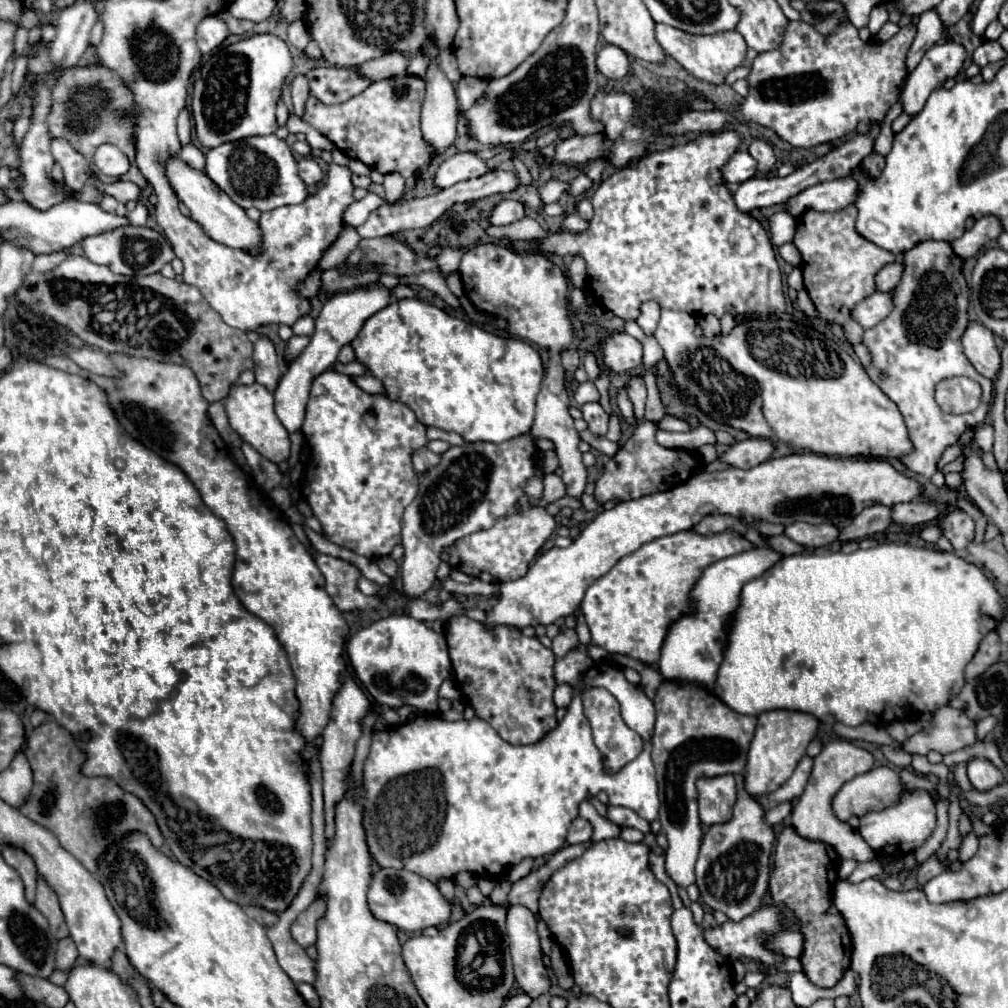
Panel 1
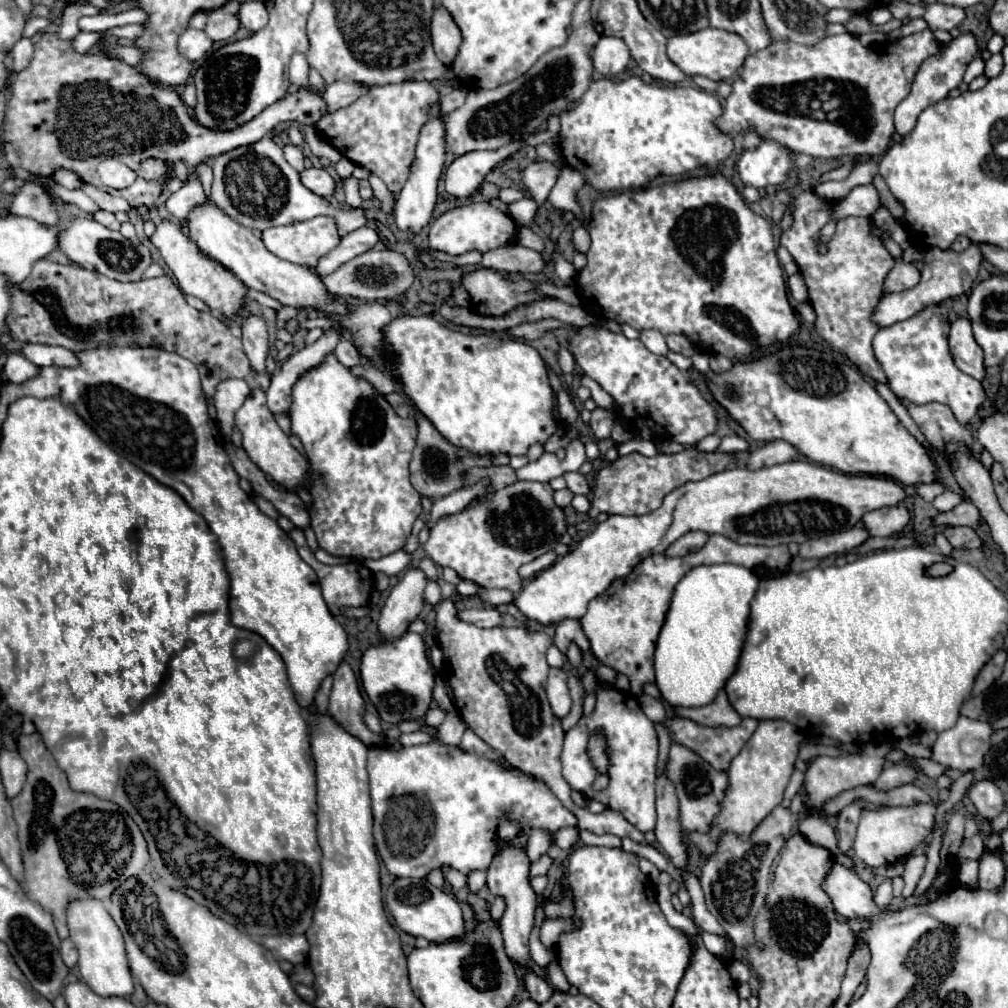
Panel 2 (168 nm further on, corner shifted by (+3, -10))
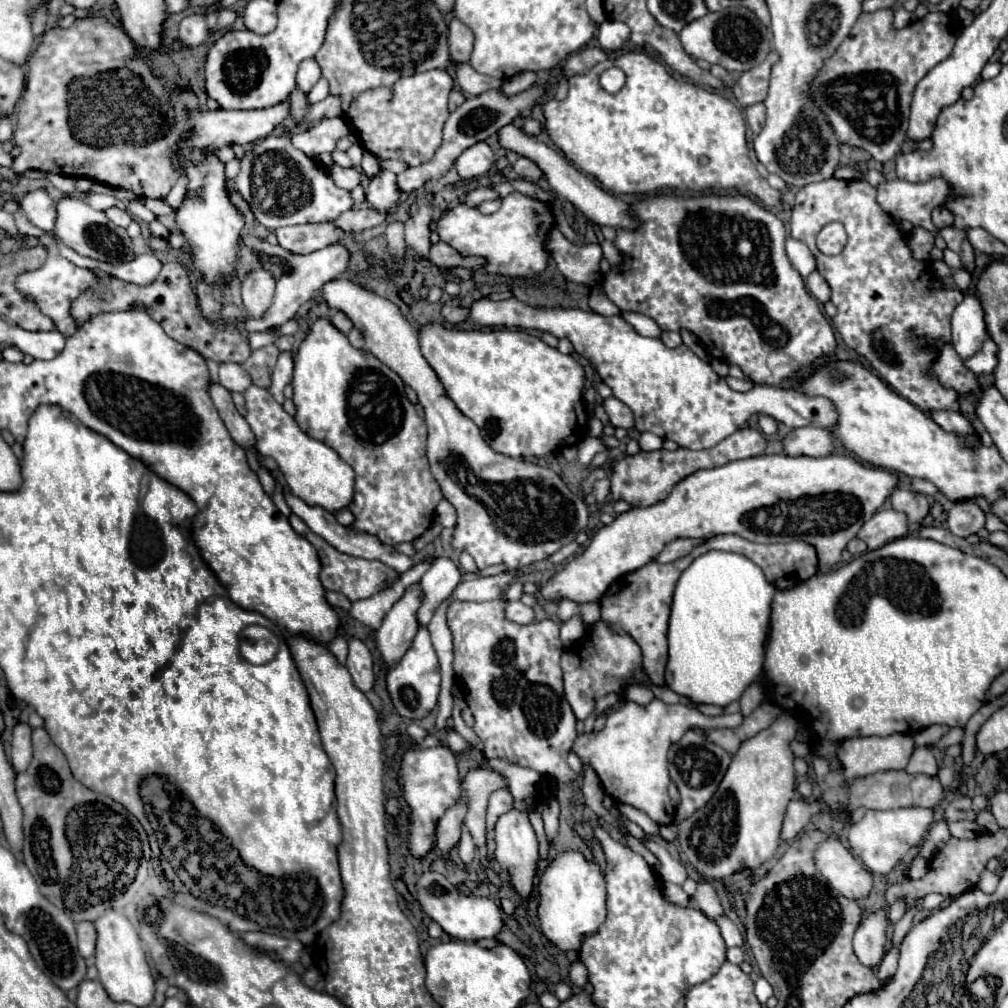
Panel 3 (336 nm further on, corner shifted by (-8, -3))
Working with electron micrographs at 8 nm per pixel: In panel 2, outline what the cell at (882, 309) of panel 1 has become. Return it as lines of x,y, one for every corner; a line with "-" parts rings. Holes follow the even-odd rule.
971,244
967,250
963,252
953,252
953,250
939,250
939,248
929,248
925,254
925,266
923,266
923,276
921,282
907,290
907,292
897,292
897,294
885,294
879,302
879,306
873,312
873,320
879,326
891,326
895,322
907,320
911,316
915,316
919,310
925,310
931,304
941,304
949,298
955,298
963,292
969,292
975,278
977,278
977,270
981,264
983,256
979,250
979,244

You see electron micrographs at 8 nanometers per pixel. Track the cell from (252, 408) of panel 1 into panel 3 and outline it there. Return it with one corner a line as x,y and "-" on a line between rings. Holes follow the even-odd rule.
252,385
246,389
244,397
248,409
246,421
256,435
256,449
260,451
260,455
272,457
278,463
288,489
308,505
320,505
328,511
344,509
354,495
354,469
346,461
342,461
332,447
308,437
282,409
282,405
274,401
268,389

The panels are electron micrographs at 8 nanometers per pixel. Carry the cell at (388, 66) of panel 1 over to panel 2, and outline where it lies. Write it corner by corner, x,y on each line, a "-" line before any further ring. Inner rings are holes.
335,82
335,84
327,86
327,90
323,94
327,112
335,112
339,108
345,108
345,106
353,104
367,90
369,90
367,86
359,86
359,84
353,84
353,82

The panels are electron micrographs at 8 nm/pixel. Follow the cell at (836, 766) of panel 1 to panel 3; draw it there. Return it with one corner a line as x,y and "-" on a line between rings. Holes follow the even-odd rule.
894,733
894,735
888,735
888,737
856,737
856,739
846,739
840,743
838,747
838,763
842,765
840,767
840,775
850,781
850,779
856,779
856,777
866,777
870,773
876,773
876,771
892,771
892,769
904,769
910,755
914,751
914,739
910,735
902,735
902,733

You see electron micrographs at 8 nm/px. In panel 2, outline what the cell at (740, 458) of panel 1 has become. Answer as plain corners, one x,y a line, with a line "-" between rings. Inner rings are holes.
773,440
773,442
769,442
769,444
761,446
761,448
755,448
751,452
747,468
757,470
757,468
763,468
763,466
785,464
785,462
791,462
791,460
797,460
797,458
799,458
799,452
789,442

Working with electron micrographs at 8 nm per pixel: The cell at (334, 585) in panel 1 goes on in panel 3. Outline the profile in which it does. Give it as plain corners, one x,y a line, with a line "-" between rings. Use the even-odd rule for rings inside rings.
290,515
290,525
296,533
300,533
302,537
306,537
318,551
318,557
322,561
322,571
320,571
320,579
322,579
322,585
326,591
338,591
338,593
344,593
350,601
360,601
360,599
368,599
372,595
376,595
378,591
390,587
398,575
394,569
386,567
382,561
368,561
368,559
362,559
362,557
352,557
352,555
346,555
346,553
340,553
336,551
330,543
326,543
320,535
312,533
306,523
296,517
296,515

